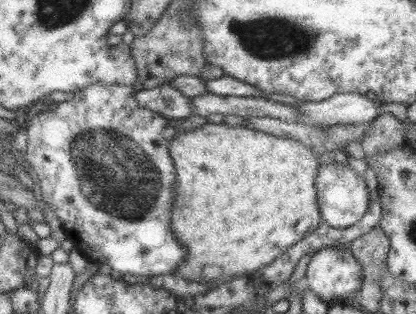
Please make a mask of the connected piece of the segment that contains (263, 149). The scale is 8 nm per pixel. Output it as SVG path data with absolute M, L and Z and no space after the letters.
M208 122L196 130L180 130L170 141L169 153L176 171L171 227L186 251L175 275L218 286L270 264L324 222L318 206L316 176L326 158L314 154L303 142L272 136L244 125Z

